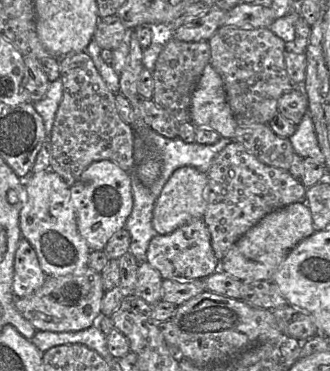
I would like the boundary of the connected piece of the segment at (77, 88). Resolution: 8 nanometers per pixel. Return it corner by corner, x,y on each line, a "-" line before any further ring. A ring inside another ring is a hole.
86,51
59,58
63,96
50,134
50,169
59,174
68,187
79,179
93,162
110,160
127,172
133,172
134,131
120,117
113,93

